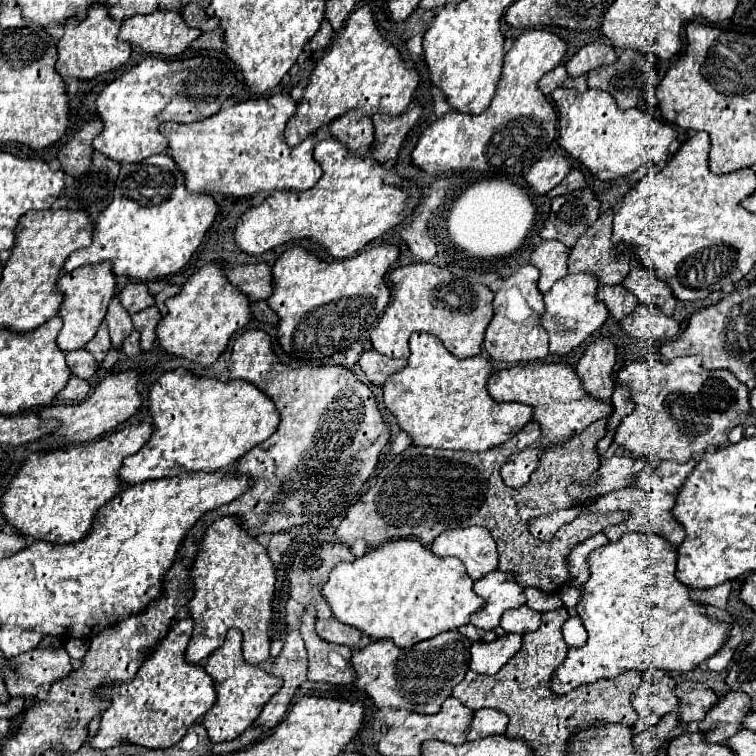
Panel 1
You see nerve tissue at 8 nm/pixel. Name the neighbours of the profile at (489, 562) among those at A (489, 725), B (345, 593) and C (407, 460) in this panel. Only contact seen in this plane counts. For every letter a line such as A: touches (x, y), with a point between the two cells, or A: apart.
A: apart
B: touches (457, 559)
C: touches (481, 527)

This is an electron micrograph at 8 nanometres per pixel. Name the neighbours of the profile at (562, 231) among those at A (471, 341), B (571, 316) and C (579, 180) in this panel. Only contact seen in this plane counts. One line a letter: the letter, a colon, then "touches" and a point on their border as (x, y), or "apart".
A: apart
B: apart
C: touches (569, 191)

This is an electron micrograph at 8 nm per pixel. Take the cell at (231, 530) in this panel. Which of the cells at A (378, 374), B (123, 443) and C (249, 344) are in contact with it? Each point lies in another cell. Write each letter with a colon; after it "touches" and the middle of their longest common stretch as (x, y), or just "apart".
A: apart
B: apart
C: touches (241, 522)

